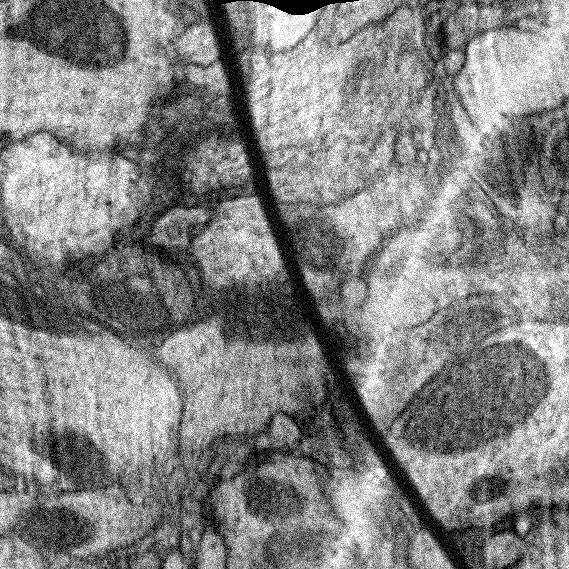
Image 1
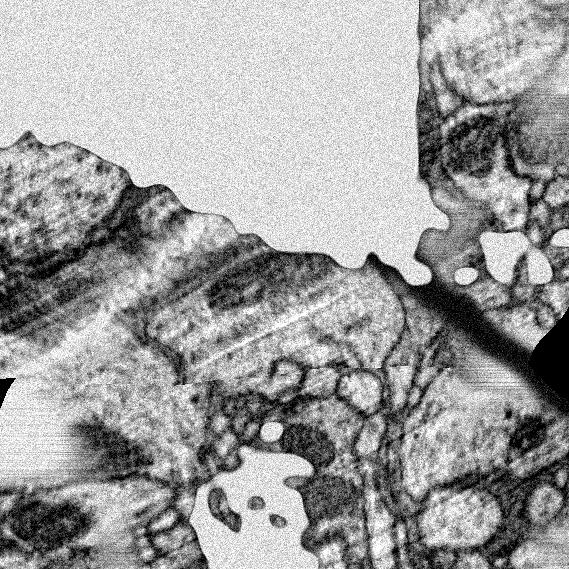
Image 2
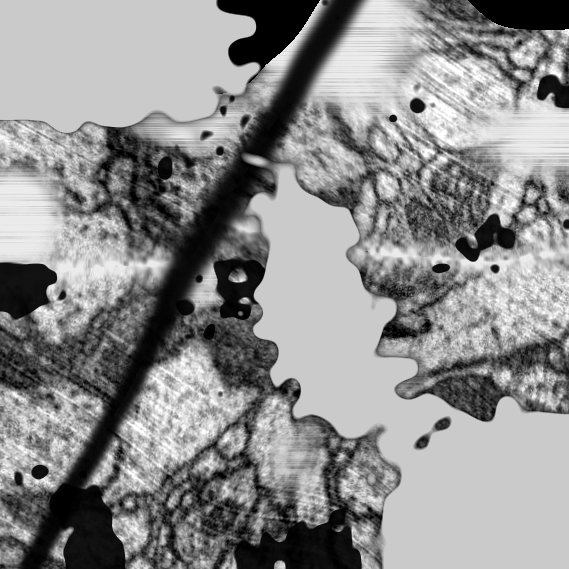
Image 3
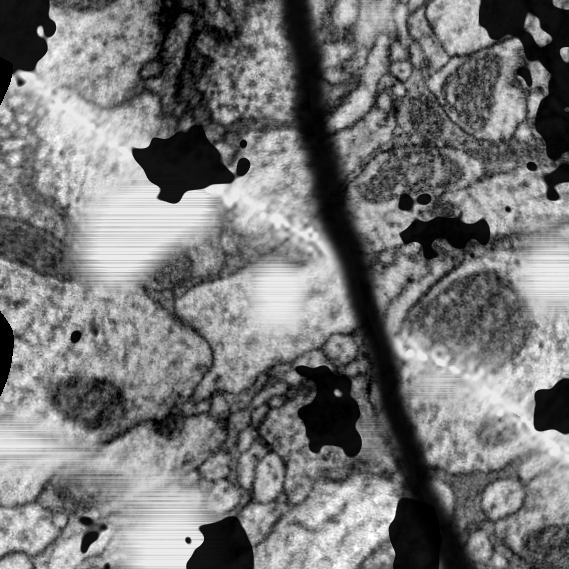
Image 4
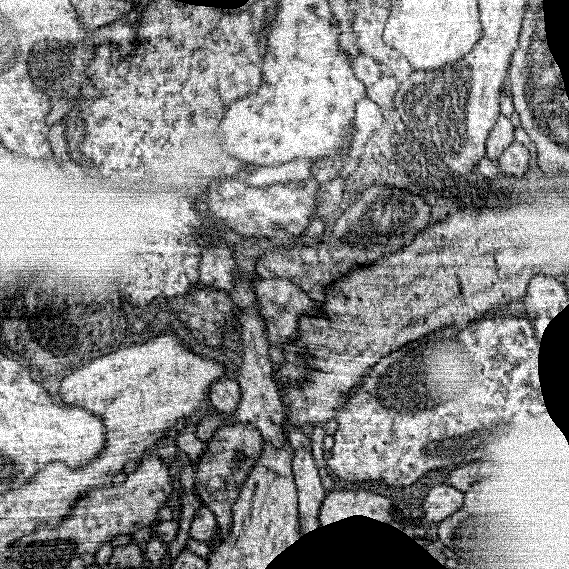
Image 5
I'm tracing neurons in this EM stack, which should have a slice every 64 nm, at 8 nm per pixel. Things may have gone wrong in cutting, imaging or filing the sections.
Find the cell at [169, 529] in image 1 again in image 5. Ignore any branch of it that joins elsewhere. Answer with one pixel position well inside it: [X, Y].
[167, 531]

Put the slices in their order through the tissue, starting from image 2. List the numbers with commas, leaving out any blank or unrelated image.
2, 1, 4, 3, 5

